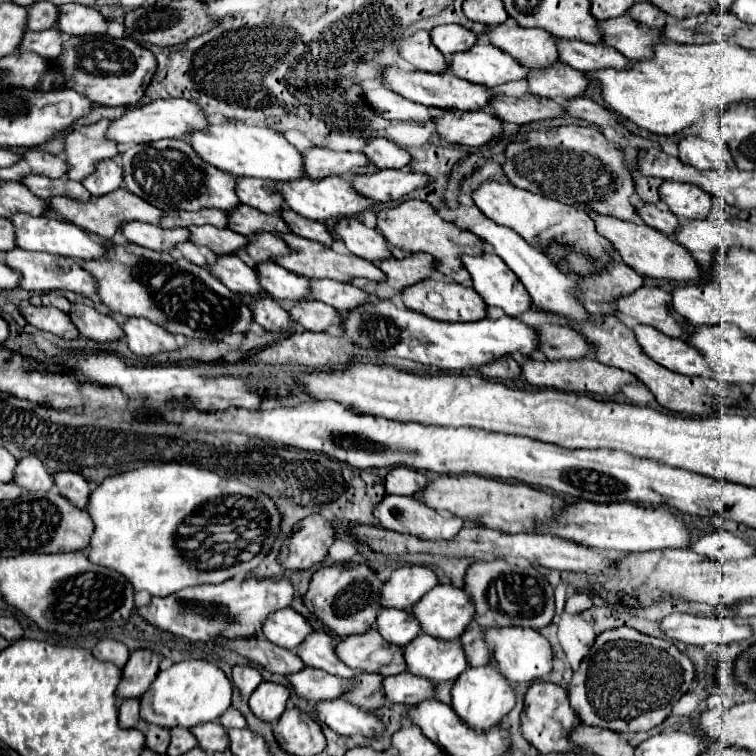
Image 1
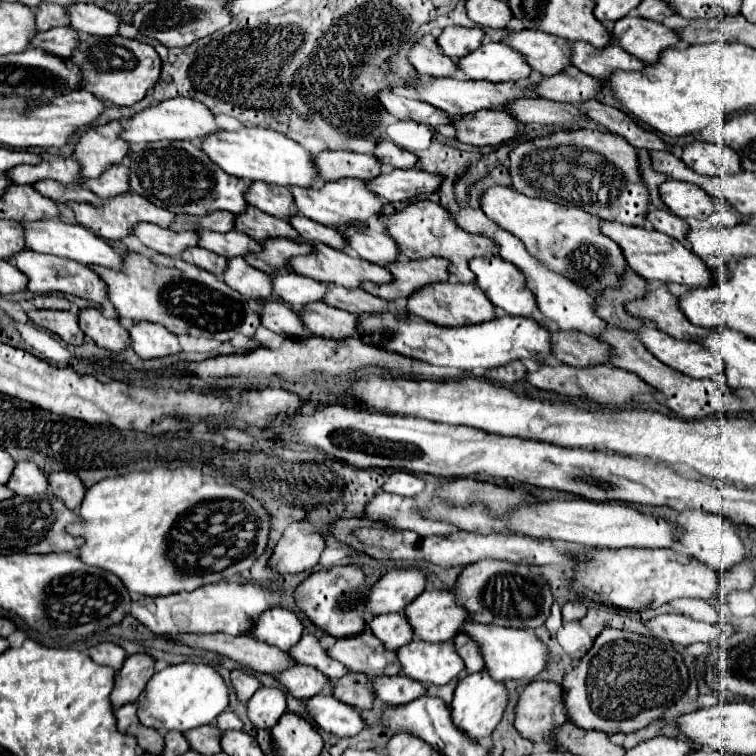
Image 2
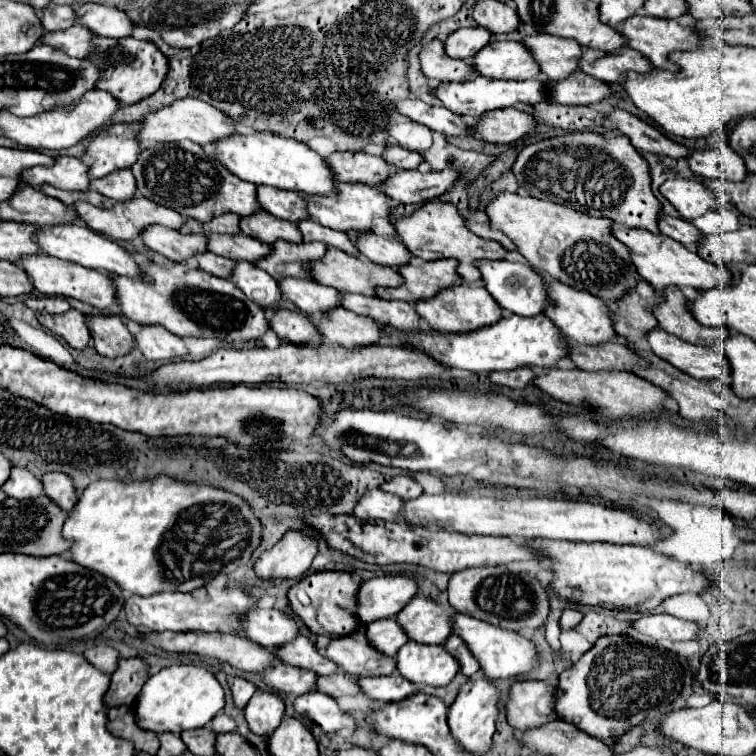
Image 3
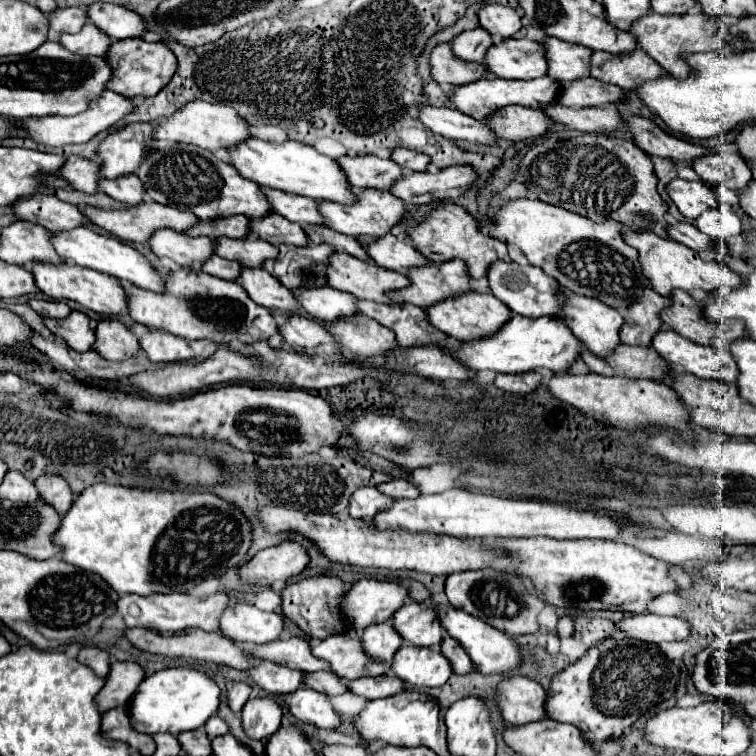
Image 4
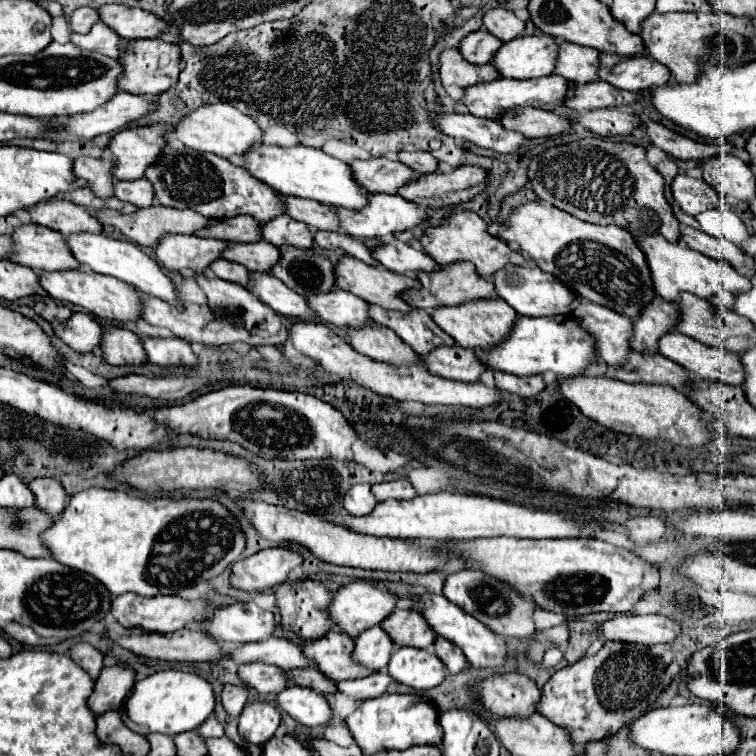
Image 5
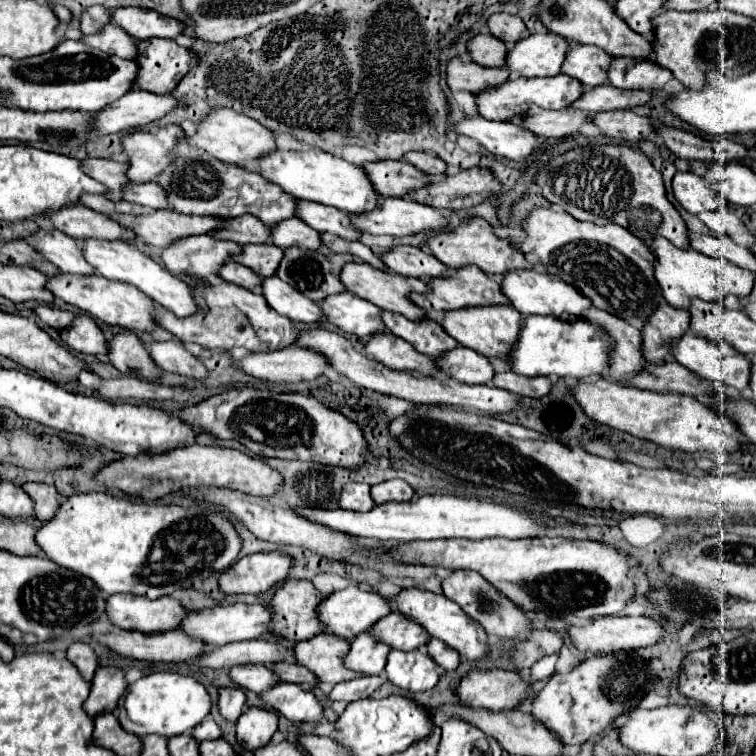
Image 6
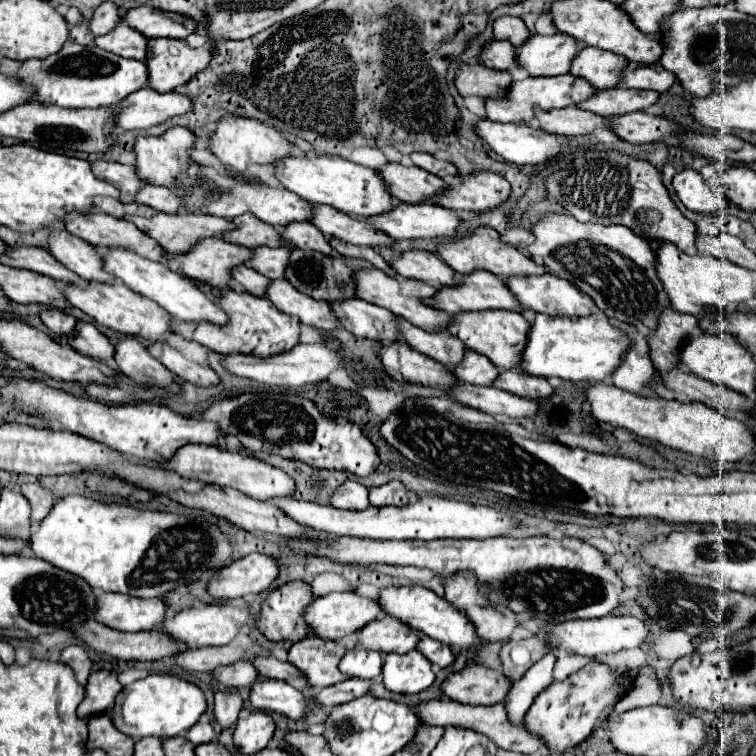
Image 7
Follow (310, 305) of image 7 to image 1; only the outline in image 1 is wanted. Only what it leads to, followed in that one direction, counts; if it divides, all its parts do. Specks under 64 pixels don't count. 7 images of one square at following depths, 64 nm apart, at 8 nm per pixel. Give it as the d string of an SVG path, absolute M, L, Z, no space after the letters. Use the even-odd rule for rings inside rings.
M222 254L216 256L216 262L208 266L208 272L216 276L224 286L238 294L262 294L262 288L256 280L256 274L246 266L238 256Z

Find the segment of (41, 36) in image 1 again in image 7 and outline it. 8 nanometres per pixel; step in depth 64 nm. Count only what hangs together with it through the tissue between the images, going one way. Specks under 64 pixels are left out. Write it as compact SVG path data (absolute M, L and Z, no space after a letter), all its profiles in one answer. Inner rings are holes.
M120 22L112 32L104 34L104 36L96 36L94 44L98 48L118 54L122 58L134 58L134 60L144 62L148 40L144 36L140 36L140 32L128 28L124 22Z

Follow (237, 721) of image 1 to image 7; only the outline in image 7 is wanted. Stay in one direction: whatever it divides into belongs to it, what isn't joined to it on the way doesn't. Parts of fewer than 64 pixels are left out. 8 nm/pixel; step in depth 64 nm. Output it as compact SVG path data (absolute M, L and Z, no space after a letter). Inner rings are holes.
M198 722L198 724L194 724L194 726L188 730L186 738L188 738L194 746L206 744L206 742L216 740L216 730L212 728L210 722Z

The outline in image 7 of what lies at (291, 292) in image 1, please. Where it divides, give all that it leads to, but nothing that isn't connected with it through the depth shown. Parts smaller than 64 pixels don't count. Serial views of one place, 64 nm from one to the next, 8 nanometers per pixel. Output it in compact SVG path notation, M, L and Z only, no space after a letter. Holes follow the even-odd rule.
M360 298L334 300L330 306L338 324L358 338L370 338L378 342L394 342L400 338L396 336L392 314L380 306L374 306Z

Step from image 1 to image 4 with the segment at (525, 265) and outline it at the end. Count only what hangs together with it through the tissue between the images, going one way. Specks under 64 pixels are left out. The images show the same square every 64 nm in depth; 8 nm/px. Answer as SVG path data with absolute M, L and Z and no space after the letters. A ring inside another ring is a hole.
M560 288L558 294L562 298L562 308L556 314L556 318L562 320L572 330L572 334L584 344L584 348L588 348L590 352L594 352L598 356L608 356L608 352L612 352L616 344L620 344L618 330L620 330L620 324L624 320L622 314L616 312L616 310L612 310L610 306L602 304L596 298L588 298L588 296L574 294L568 288Z

